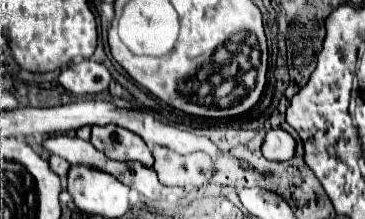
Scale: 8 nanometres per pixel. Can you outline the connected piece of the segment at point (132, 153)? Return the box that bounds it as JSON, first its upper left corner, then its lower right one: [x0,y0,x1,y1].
[91,126,153,166]

